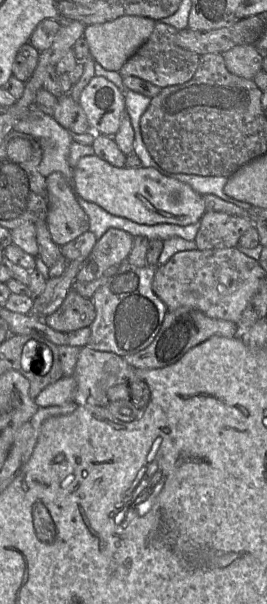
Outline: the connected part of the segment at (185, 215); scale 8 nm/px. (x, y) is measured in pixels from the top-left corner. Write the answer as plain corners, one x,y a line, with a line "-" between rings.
95,154
81,158
73,169
73,173
76,192
83,199
97,204
112,215
129,219
138,224
175,224
186,226
200,222
206,212
203,196
196,193
190,185
175,178
165,177
154,168
118,168

